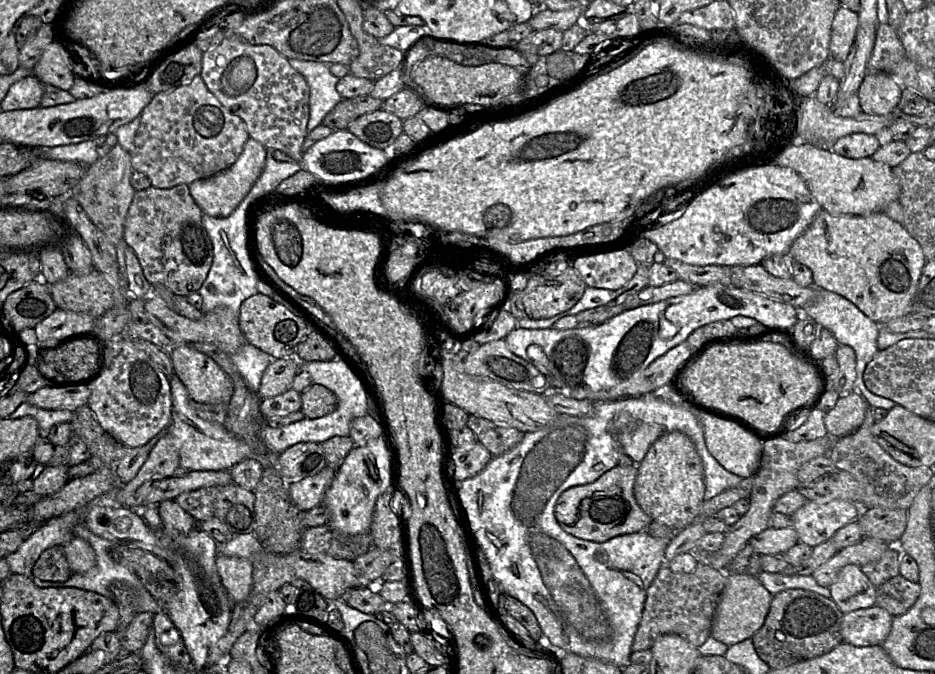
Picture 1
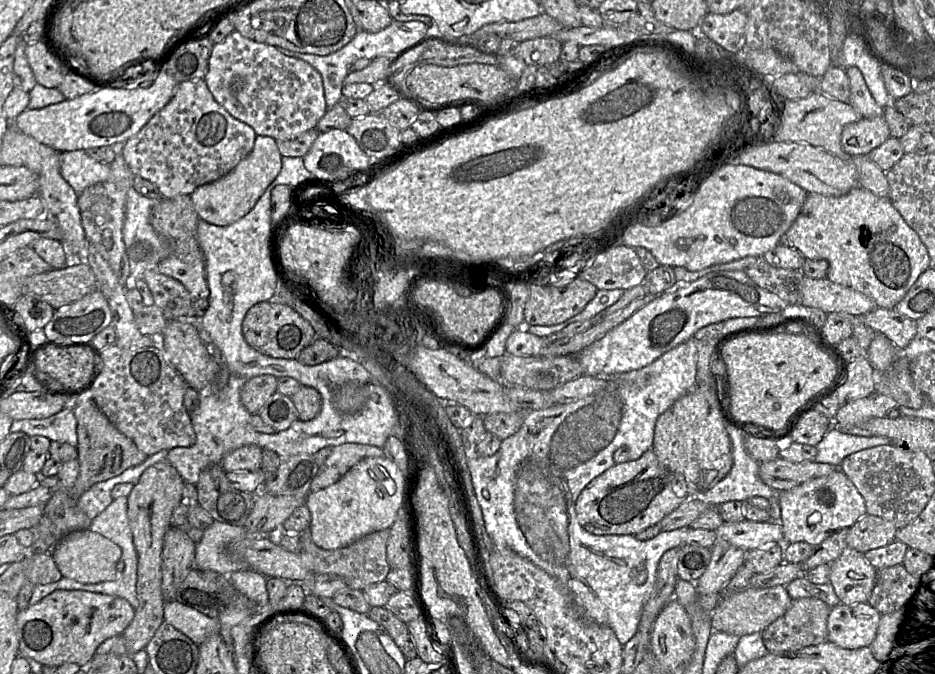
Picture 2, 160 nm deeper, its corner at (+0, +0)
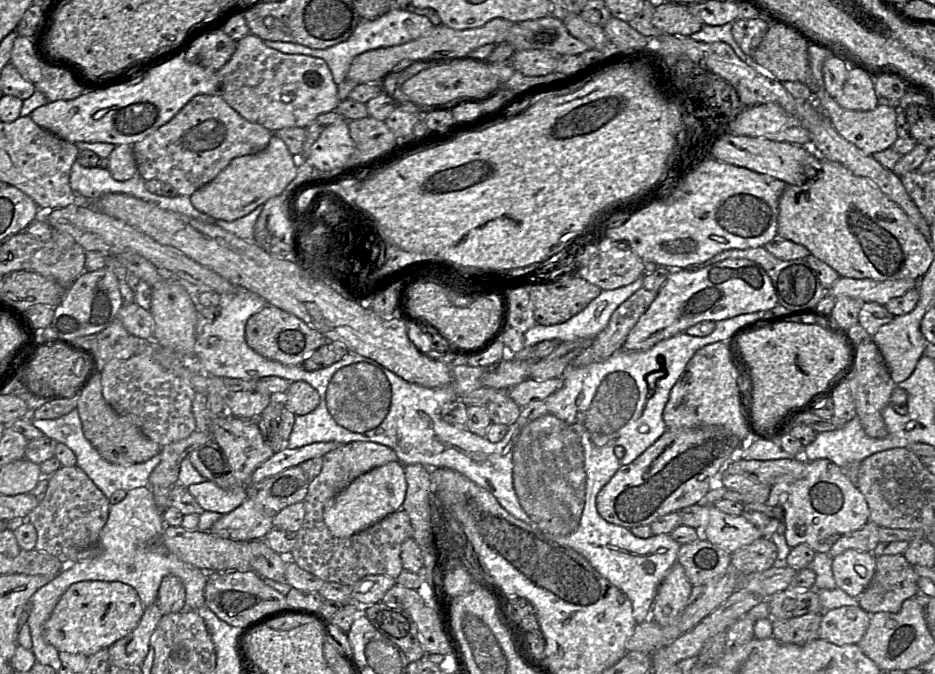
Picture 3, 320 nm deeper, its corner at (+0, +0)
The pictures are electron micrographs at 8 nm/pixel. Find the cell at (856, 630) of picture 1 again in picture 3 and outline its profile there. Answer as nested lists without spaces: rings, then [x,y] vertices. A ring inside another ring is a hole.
[[[842,606],[822,612],[818,638],[837,646],[857,644],[866,633],[871,614],[858,606]]]

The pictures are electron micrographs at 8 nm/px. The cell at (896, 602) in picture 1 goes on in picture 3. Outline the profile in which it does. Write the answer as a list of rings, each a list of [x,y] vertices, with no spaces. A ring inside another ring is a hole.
[[[904,554],[880,555],[874,576],[860,594],[859,606],[869,614],[898,612],[906,599],[917,595],[917,576]]]

